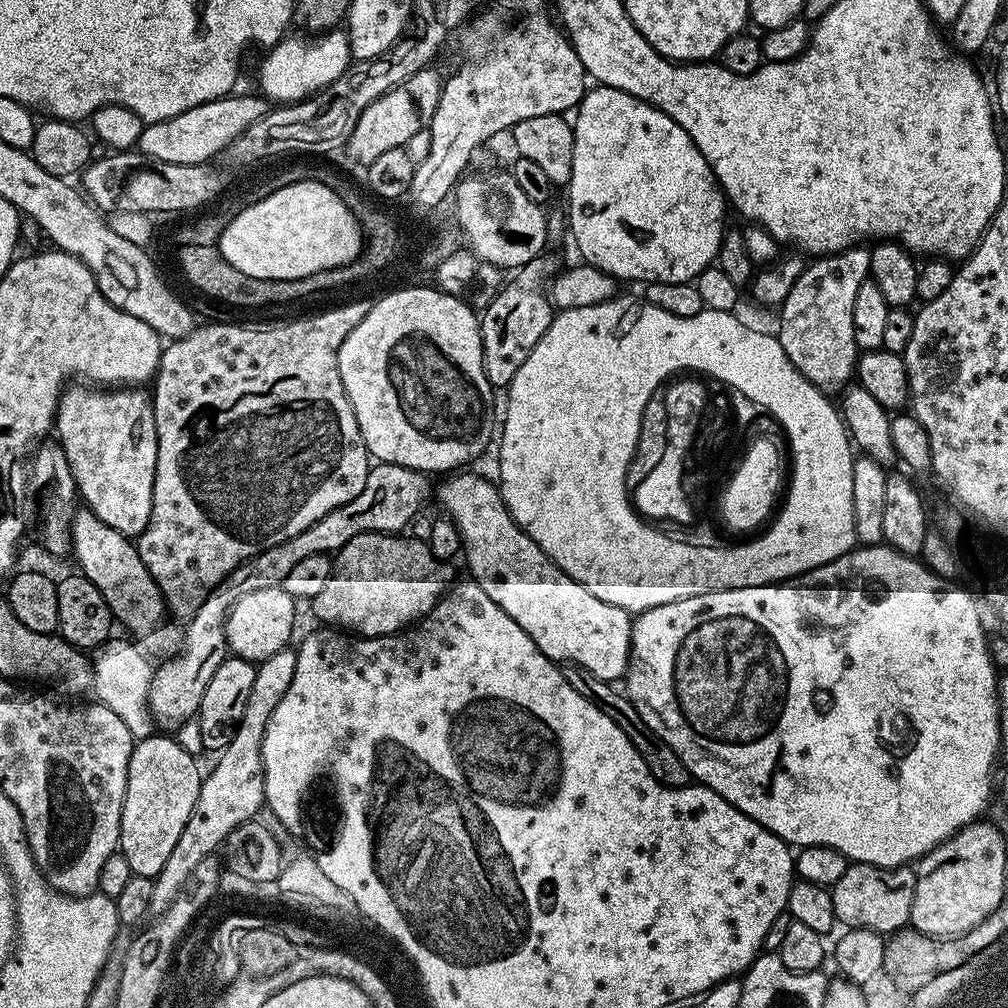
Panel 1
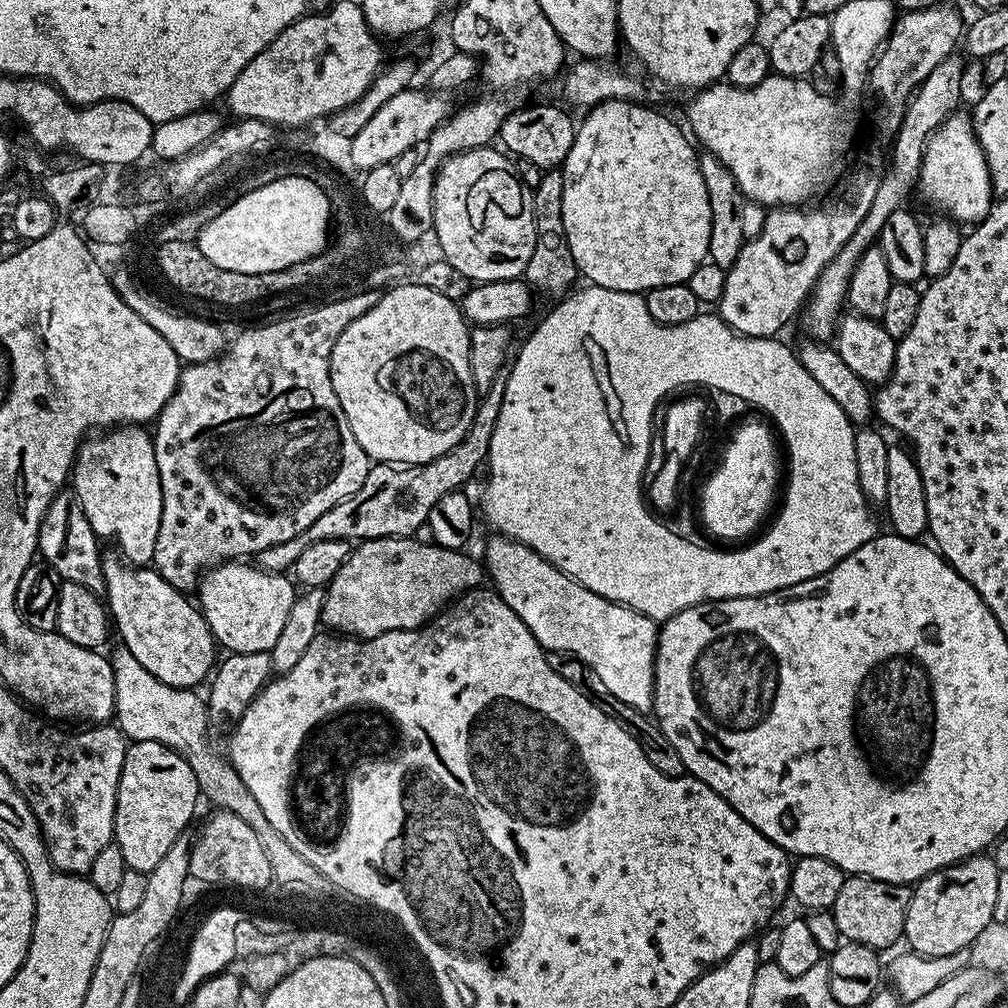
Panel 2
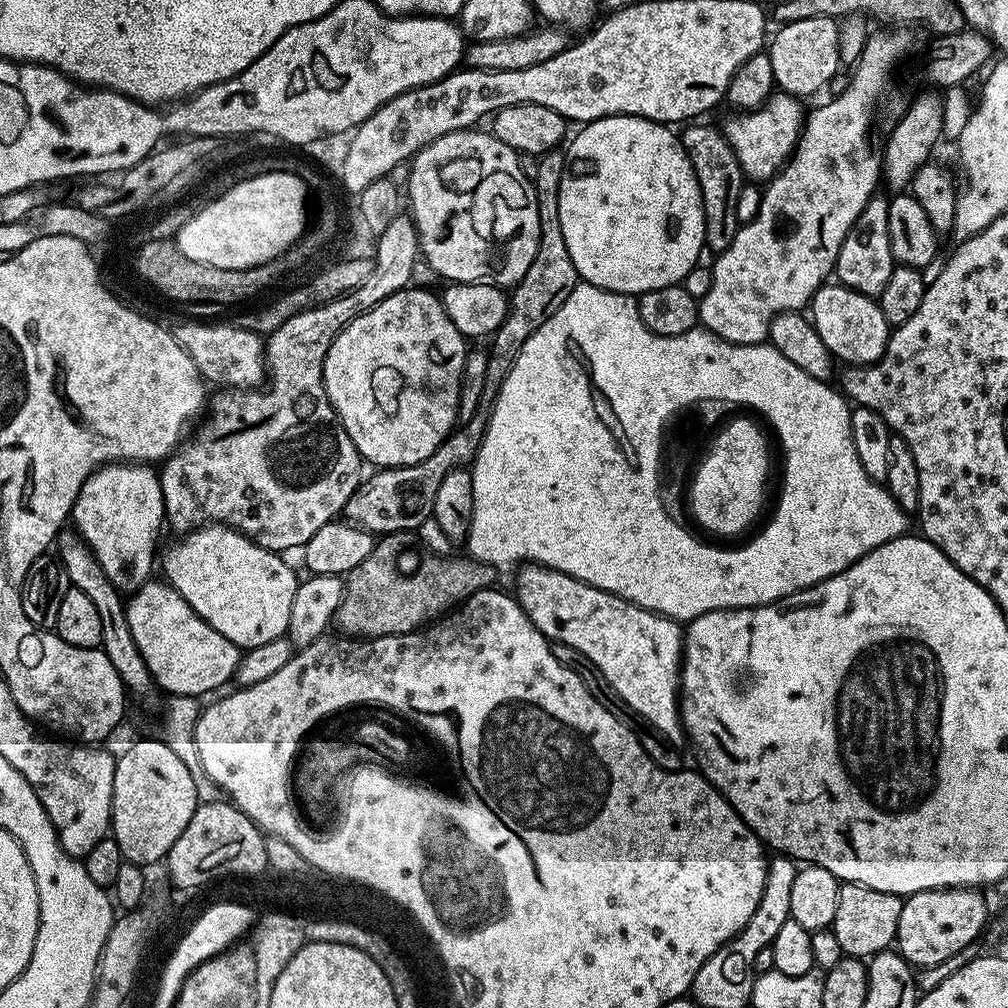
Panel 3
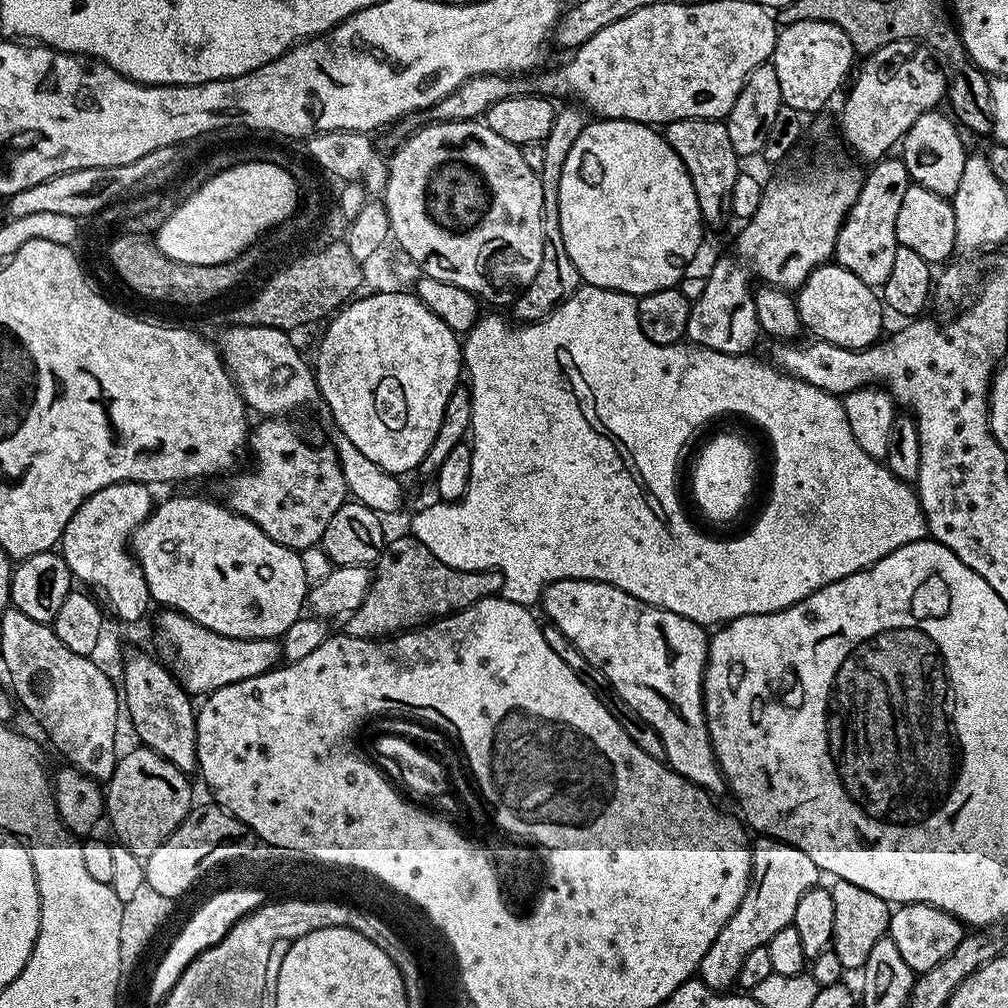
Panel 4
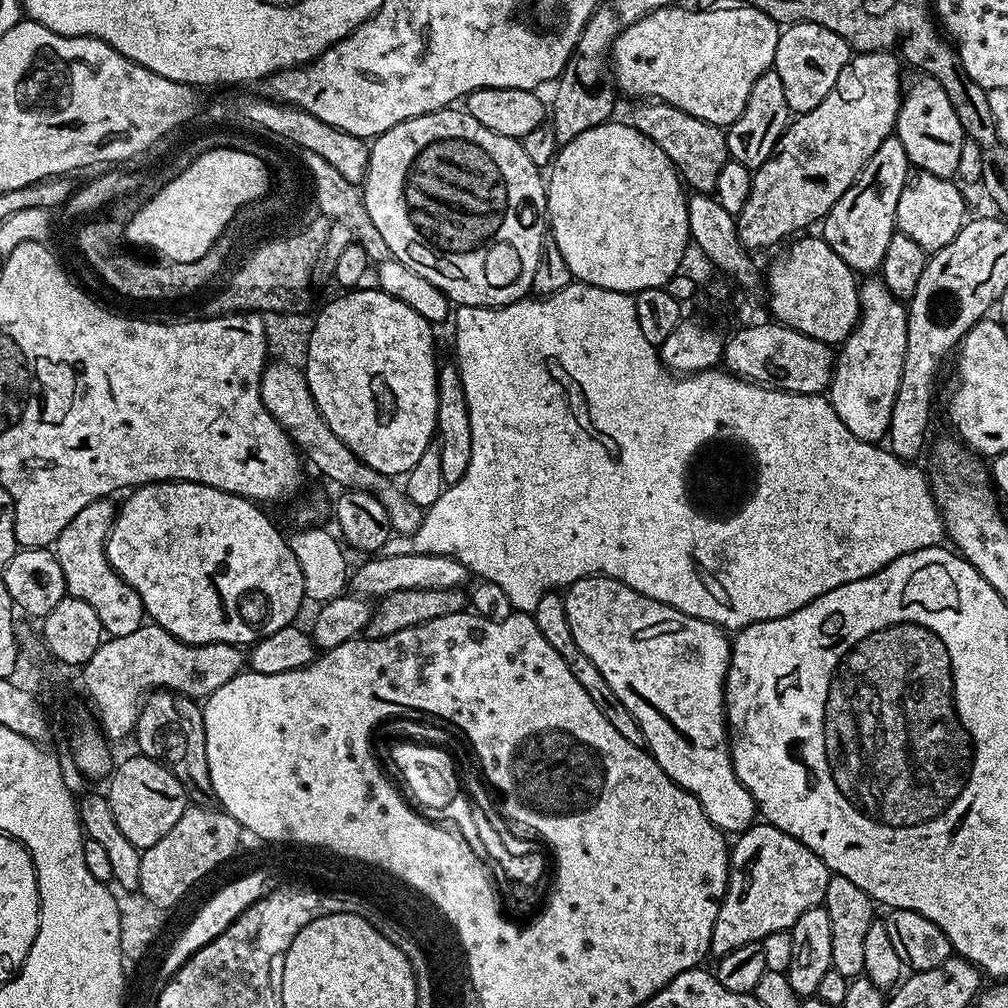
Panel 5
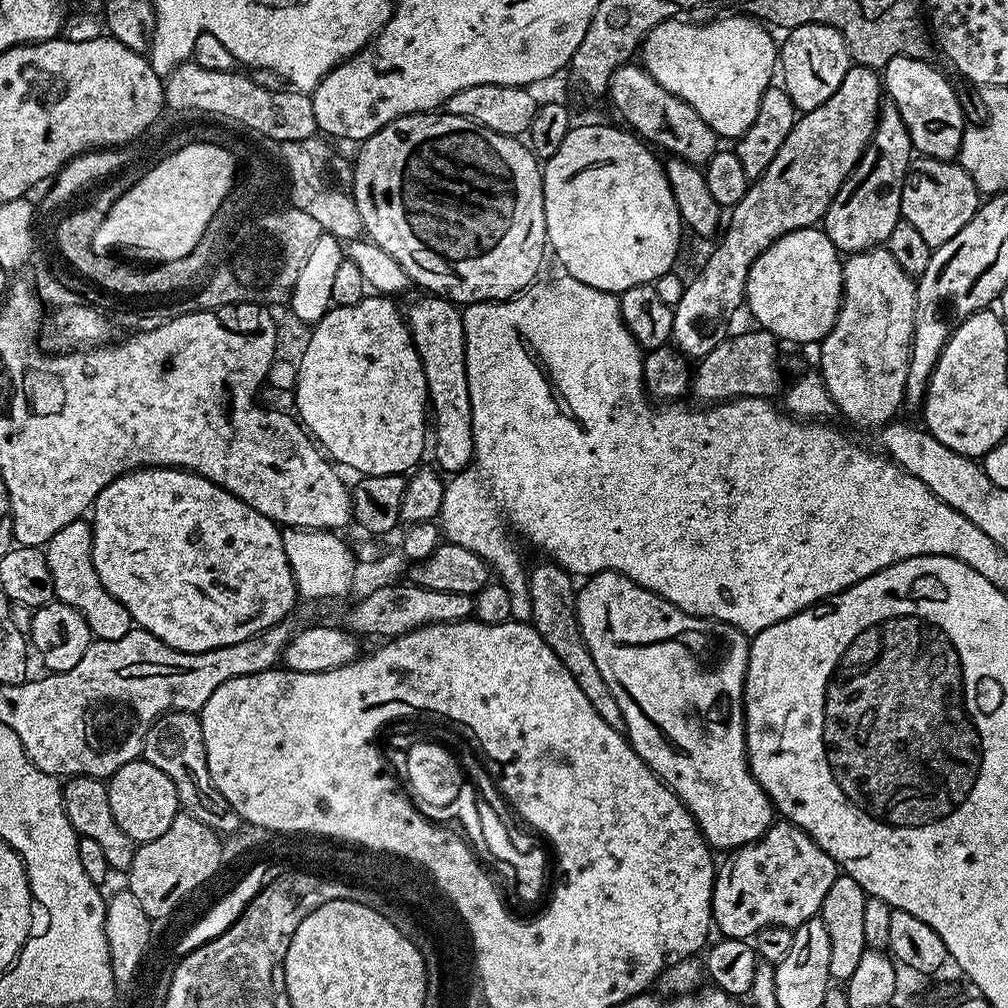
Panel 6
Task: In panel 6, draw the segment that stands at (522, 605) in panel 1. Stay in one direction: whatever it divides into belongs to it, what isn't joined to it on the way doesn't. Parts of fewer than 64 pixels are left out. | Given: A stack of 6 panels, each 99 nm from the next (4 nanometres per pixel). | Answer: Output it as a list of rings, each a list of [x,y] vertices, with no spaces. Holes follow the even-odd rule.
[[[599,572],[596,576],[587,577],[583,584],[576,593],[576,617],[580,623],[580,633],[588,643],[588,649],[596,660],[598,670],[602,670],[602,678],[606,678],[606,686],[610,686],[610,694],[614,694],[618,702],[618,710],[622,710],[626,718],[628,743],[688,807],[688,813],[696,819],[701,834],[713,849],[735,850],[744,844],[754,843],[774,823],[774,809],[771,798],[764,793],[762,786],[758,786],[758,782],[748,770],[748,751],[744,733],[744,679],[748,665],[749,637],[720,620],[705,620],[702,616],[686,614],[678,606],[663,600],[658,594],[638,586],[623,572]]]

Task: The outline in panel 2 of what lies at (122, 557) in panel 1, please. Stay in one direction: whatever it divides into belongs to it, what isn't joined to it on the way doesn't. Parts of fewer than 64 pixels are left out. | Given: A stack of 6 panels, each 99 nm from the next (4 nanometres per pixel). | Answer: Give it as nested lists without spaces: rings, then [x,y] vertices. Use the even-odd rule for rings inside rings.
[[[113,554],[113,556],[105,555],[104,561],[104,591],[103,595],[106,597],[106,607],[110,613],[111,623],[114,625],[114,632],[120,635],[119,643],[123,647],[130,650],[130,654],[134,654],[134,658],[138,658],[138,662],[142,662],[142,666],[146,666],[146,670],[150,670],[150,674],[154,674],[154,678],[158,678],[158,682],[166,682],[166,686],[171,688],[190,688],[195,689],[196,684],[203,685],[205,681],[211,677],[217,663],[218,645],[216,637],[213,636],[210,626],[206,622],[204,613],[200,611],[199,607],[195,603],[192,604],[188,601],[189,597],[185,593],[180,592],[174,586],[170,586],[170,582],[166,582],[166,578],[162,578],[160,573],[156,571],[155,567],[152,566],[133,566],[125,562],[119,555]]]

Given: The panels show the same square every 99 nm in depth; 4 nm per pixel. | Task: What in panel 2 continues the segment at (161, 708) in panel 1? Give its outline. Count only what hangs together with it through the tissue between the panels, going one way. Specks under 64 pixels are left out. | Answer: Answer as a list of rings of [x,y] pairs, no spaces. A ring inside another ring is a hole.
[[[507,367],[498,370],[498,378],[494,378],[494,386],[490,386],[490,390],[479,397],[476,417],[466,438],[462,442],[458,442],[458,446],[454,446],[454,450],[450,450],[425,464],[373,463],[366,474],[366,482],[362,482],[362,486],[358,486],[358,490],[354,490],[354,494],[350,494],[350,498],[346,498],[335,504],[330,510],[326,510],[326,514],[322,514],[322,518],[318,518],[318,522],[310,522],[310,526],[306,526],[306,530],[302,530],[302,534],[290,538],[290,542],[278,542],[278,546],[266,546],[266,550],[255,553],[255,563],[266,572],[284,574],[295,565],[298,554],[302,554],[302,550],[306,550],[306,546],[310,546],[314,542],[322,542],[323,540],[359,542],[383,536],[412,536],[419,525],[428,522],[430,510],[434,510],[434,502],[438,502],[438,498],[442,498],[442,494],[463,489],[464,483],[479,468],[481,471],[485,467],[490,450],[490,438],[494,438],[494,426],[498,426],[498,414],[502,410],[502,402],[506,394],[508,374]]]

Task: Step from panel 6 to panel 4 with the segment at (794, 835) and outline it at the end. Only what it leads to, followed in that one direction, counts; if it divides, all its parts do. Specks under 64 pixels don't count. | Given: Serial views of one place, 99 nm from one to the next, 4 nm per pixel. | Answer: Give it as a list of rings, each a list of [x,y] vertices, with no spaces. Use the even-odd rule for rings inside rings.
[[[759,837],[757,841],[751,847],[752,877],[746,894],[730,922],[722,926],[718,938],[714,938],[710,950],[706,950],[698,969],[699,980],[715,992],[727,993],[731,989],[728,987],[737,983],[746,954],[767,946],[778,930],[789,927],[794,910],[798,910],[798,898],[821,883],[820,868],[805,851],[768,837]]]

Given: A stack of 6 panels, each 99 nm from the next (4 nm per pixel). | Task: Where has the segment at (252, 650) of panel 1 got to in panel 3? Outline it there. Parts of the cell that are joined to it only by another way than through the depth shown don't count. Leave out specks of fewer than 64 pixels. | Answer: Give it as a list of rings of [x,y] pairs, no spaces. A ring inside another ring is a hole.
[[[207,523],[202,528],[194,528],[191,532],[181,535],[176,538],[176,541],[169,546],[168,549],[163,549],[162,564],[164,560],[163,579],[172,585],[174,590],[178,590],[178,594],[182,594],[182,598],[186,598],[186,602],[190,602],[193,610],[199,614],[210,626],[214,626],[214,630],[218,630],[218,634],[222,634],[222,638],[230,638],[230,642],[234,642],[242,650],[253,648],[254,646],[262,646],[262,642],[274,642],[281,639],[287,633],[288,623],[290,622],[290,606],[294,603],[294,594],[298,583],[298,575],[290,565],[284,561],[283,555],[277,554],[258,546],[248,536],[243,536],[242,533],[234,528],[228,528],[225,524],[210,524]]]

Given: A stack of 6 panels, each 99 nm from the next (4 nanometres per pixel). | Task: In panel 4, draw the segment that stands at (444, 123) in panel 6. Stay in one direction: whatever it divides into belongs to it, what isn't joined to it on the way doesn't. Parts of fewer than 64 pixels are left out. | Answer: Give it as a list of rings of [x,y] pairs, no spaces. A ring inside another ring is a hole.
[[[441,120],[439,122],[428,122],[425,128],[420,128],[396,153],[392,156],[392,161],[387,161],[388,181],[382,195],[385,210],[389,216],[389,226],[391,237],[396,239],[399,248],[405,251],[418,264],[423,275],[430,279],[438,279],[444,283],[450,283],[466,292],[471,292],[477,297],[500,300],[504,296],[507,288],[519,289],[526,286],[538,274],[538,266],[542,262],[542,218],[544,217],[544,195],[540,185],[540,177],[530,166],[526,166],[526,161],[522,159],[520,153],[521,145],[506,142],[494,130],[488,128],[487,123],[475,120]]]

